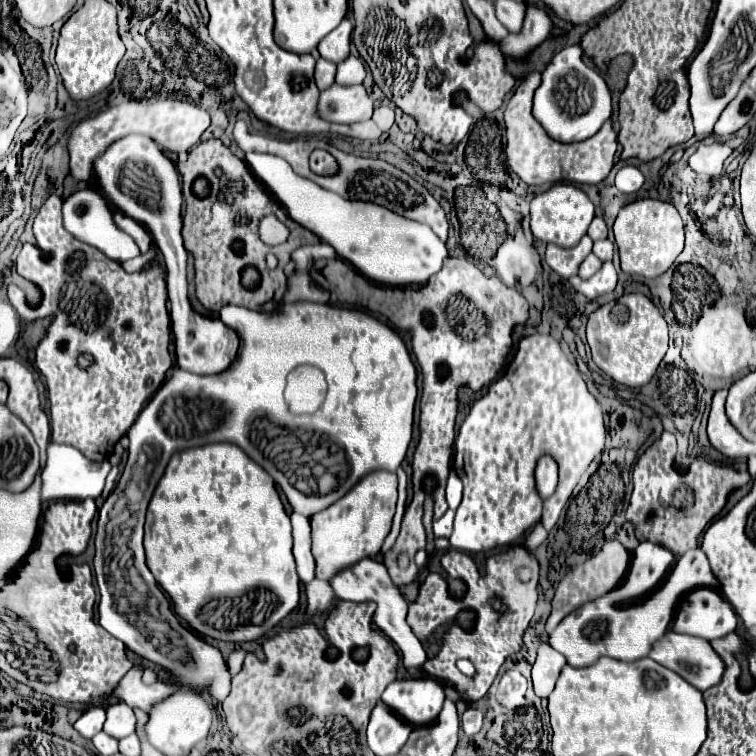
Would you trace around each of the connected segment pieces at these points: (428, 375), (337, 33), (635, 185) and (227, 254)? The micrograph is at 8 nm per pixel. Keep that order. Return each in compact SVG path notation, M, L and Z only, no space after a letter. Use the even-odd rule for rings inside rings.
M335 257L321 259L315 263L317 273L325 277L325 287L339 297L343 305L383 313L397 329L411 331L413 353L423 369L423 395L421 395L421 419L419 419L419 445L413 455L413 495L405 509L401 521L401 533L397 543L385 553L385 567L391 575L391 581L401 587L409 585L417 575L417 565L413 557L419 549L425 549L425 527L423 527L423 477L435 473L435 519L447 511L445 503L445 483L451 465L453 439L455 439L455 415L457 415L457 391L461 387L471 387L479 391L497 379L499 371L505 365L505 359L511 351L513 327L523 325L529 319L529 305L525 297L507 287L499 277L487 277L473 263L459 257L445 259L441 271L419 287L389 287L371 283L361 275L351 263ZM407 551L411 565L403 571L397 567L397 555Z
M343 19L337 29L333 29L321 43L319 43L319 53L323 59L341 63L349 55L351 47L351 31L353 23L349 19Z
M625 165L617 171L615 175L615 187L621 191L621 193L635 193L639 187L643 185L643 175L637 167L633 165Z
M219 139L201 141L197 147L191 149L187 161L177 165L177 169L183 179L183 199L185 199L183 241L185 249L189 249L195 257L197 299L209 311L219 311L229 303L237 303L255 311L269 311L275 309L275 305L281 305L283 303L281 299L287 291L287 277L283 275L283 267L287 265L291 253L297 247L317 243L319 239L311 231L289 219L287 211L269 197L269 193L245 165L245 161L237 159ZM197 177L207 177L209 181L209 195L203 199L195 197L191 191L191 185ZM265 215L275 215L291 229L289 239L277 249L271 249L279 259L279 265L273 271L267 269L265 265L265 255L269 253L269 247L257 235L259 219L263 219ZM235 239L241 239L245 243L241 255L237 255L231 249ZM245 267L255 267L259 271L259 283L251 289L243 287L241 283L241 273Z

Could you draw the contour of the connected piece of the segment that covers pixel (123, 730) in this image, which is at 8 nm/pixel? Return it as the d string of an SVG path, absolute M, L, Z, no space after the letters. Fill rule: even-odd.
M113 703L107 707L107 721L103 731L115 739L123 739L135 733L135 713L125 703Z

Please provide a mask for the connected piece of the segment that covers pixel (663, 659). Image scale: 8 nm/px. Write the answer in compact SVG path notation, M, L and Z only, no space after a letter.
M667 631L653 645L649 657L655 659L657 663L661 663L663 667L675 671L677 675L681 675L685 681L689 681L699 691L707 691L709 687L715 687L717 683L721 683L723 673L725 673L725 663L721 663L721 657L713 651L709 641L697 639L693 635L681 635L681 633L675 633L675 631Z

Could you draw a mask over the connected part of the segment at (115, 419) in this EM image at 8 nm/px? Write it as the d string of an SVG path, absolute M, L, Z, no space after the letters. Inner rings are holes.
M57 195L37 211L33 233L35 245L23 245L17 273L39 287L41 301L31 307L17 285L9 285L9 301L25 321L55 315L35 357L47 379L51 439L77 447L87 459L105 461L171 367L165 271L153 263L151 269L127 273L99 249L77 241L61 223Z

